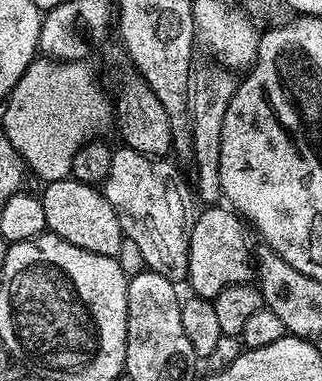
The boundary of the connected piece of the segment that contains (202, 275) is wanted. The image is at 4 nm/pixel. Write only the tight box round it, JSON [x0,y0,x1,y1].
[187,205,251,299]

